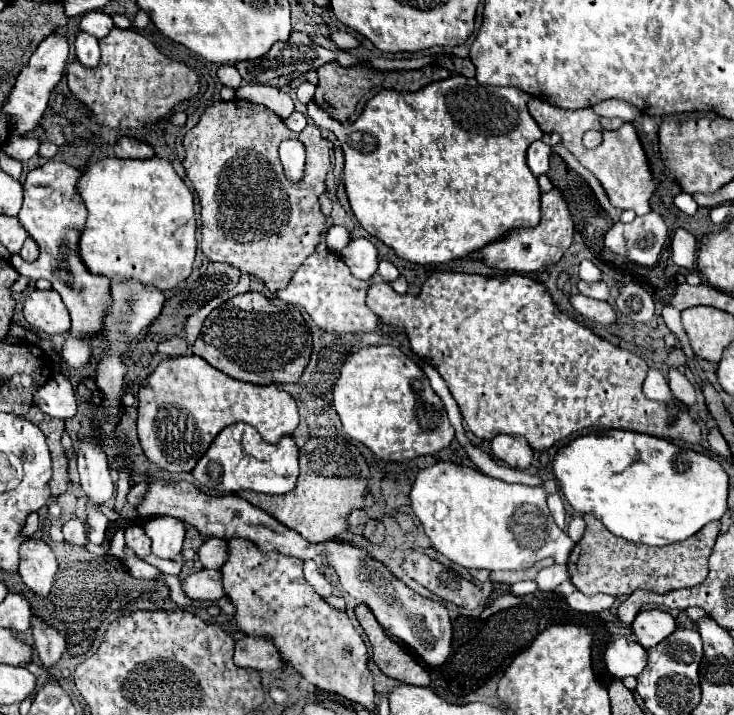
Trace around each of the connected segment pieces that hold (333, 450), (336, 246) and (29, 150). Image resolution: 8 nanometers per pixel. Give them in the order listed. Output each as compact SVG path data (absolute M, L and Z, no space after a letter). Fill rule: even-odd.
M341 421L321 427L317 437L309 439L299 451L299 481L287 495L265 495L253 491L239 491L251 505L263 509L285 527L297 531L309 543L333 541L347 531L347 517L353 509L365 509L375 505L375 497L369 491L369 465L353 441L341 427ZM323 429L323 431L321 431Z
M333 225L329 231L327 231L327 247L333 251L333 253L339 253L347 243L349 243L351 235L345 227L339 227L339 225Z
M11 135L11 137L9 137L9 143L3 145L3 151L5 151L9 157L17 159L17 161L27 161L27 159L31 159L33 155L37 155L39 145L41 145L41 139L39 139L39 137Z

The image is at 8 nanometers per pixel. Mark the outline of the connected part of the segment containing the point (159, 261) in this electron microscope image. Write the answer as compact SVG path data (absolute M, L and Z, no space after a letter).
M103 157L83 169L81 179L77 181L77 193L89 211L79 239L79 255L93 275L107 277L111 283L139 281L143 285L153 285L163 293L175 289L191 275L197 247L193 193L175 173L169 161L159 157L133 161Z

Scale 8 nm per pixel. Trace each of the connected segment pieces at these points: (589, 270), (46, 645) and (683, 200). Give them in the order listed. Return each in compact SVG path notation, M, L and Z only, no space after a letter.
M581 261L581 265L579 265L579 279L583 279L583 281L599 281L599 277L601 277L601 271L597 269L597 265L593 263L593 261Z
M33 615L29 629L33 633L35 651L43 665L53 665L55 661L59 661L59 657L65 653L65 637L37 615Z
M679 193L679 195L673 199L673 205L675 205L677 209L681 209L683 213L687 213L687 215L693 215L693 213L697 211L697 203L695 203L695 199L693 199L689 193Z

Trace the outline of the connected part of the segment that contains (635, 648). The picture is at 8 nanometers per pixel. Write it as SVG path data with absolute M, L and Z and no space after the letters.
M619 637L605 651L605 665L617 679L637 677L647 667L647 651L627 637Z

